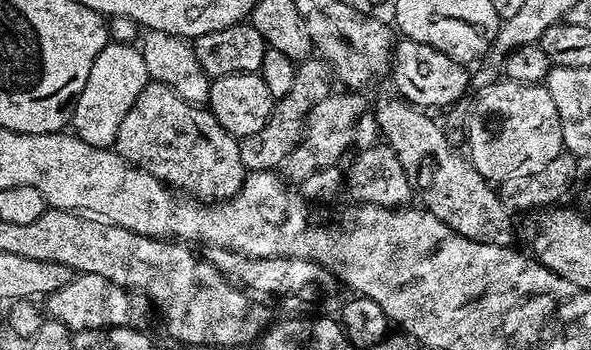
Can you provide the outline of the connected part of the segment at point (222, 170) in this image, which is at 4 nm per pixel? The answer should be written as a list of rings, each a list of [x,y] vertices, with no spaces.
[[[153,81],[120,121],[113,150],[175,191],[203,201],[231,199],[248,174],[244,161],[240,161],[238,140],[216,121],[209,106],[184,101],[168,85]]]

